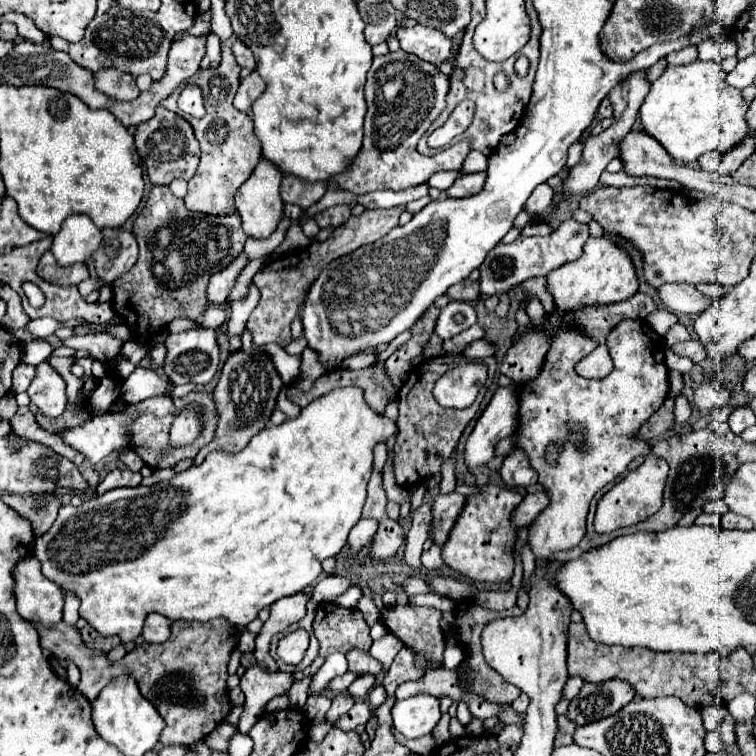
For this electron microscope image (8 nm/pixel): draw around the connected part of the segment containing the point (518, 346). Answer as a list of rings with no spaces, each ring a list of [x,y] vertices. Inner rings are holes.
[[[538,327],[530,333],[526,331],[524,335],[518,335],[500,365],[500,373],[520,385],[536,379],[542,369],[548,347],[550,341],[542,329],[538,331]]]

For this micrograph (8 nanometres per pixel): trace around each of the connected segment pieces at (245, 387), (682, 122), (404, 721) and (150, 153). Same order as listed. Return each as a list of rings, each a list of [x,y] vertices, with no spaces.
[[[242,347],[238,351],[232,351],[228,361],[222,367],[222,375],[218,385],[214,387],[214,401],[218,407],[220,423],[216,429],[216,437],[210,445],[200,449],[200,453],[194,457],[194,465],[200,465],[204,457],[212,451],[226,451],[226,453],[238,453],[242,451],[248,441],[266,427],[270,421],[270,415],[276,407],[276,397],[282,391],[284,383],[272,363],[272,359],[266,353],[248,353]]]
[[[698,59],[690,65],[668,65],[664,69],[664,73],[652,83],[652,89],[640,107],[640,121],[642,121],[642,131],[654,137],[674,161],[692,163],[702,153],[708,151],[726,153],[732,147],[736,147],[750,133],[744,121],[744,113],[748,111],[748,107],[750,103],[742,99],[740,91],[726,83],[726,73],[718,63]]]
[[[416,693],[408,699],[396,701],[392,707],[394,727],[408,739],[418,739],[438,725],[440,721],[440,703],[438,697],[428,693]]]
[[[158,107],[156,115],[150,121],[136,127],[134,141],[136,141],[136,151],[154,185],[170,185],[170,181],[176,177],[182,177],[188,181],[198,169],[200,145],[192,133],[190,123],[164,107]]]

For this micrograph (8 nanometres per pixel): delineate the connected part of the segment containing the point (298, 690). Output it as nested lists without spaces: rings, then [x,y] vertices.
[[[308,676],[305,677],[304,679],[301,679],[300,681],[296,681],[291,686],[289,691],[287,692],[291,708],[297,708],[298,710],[303,709],[306,700],[308,698],[307,691],[311,681],[312,681],[312,676]]]

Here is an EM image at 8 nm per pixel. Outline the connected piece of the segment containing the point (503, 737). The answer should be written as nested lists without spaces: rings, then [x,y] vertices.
[[[506,725],[504,731],[498,735],[502,745],[518,745],[522,739],[522,725]]]

